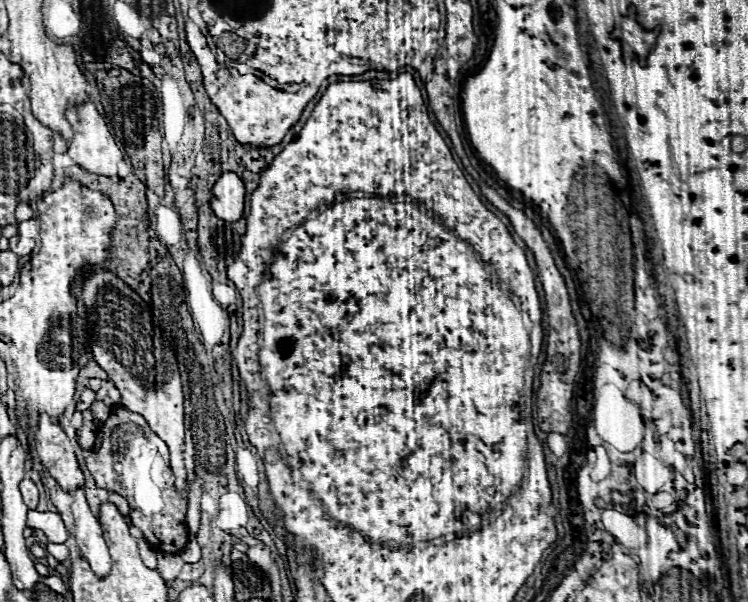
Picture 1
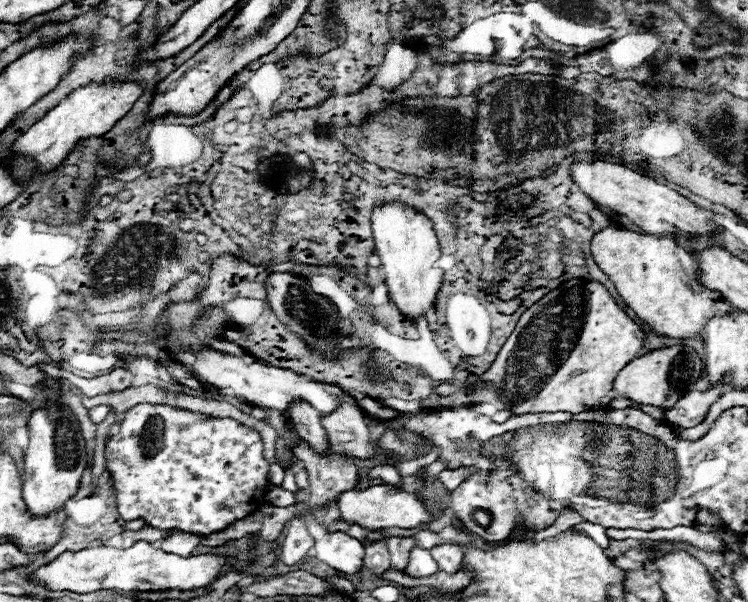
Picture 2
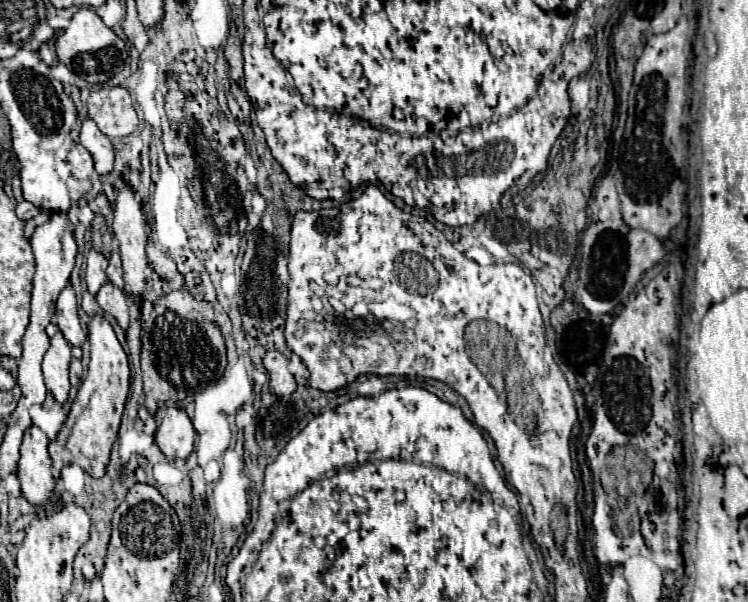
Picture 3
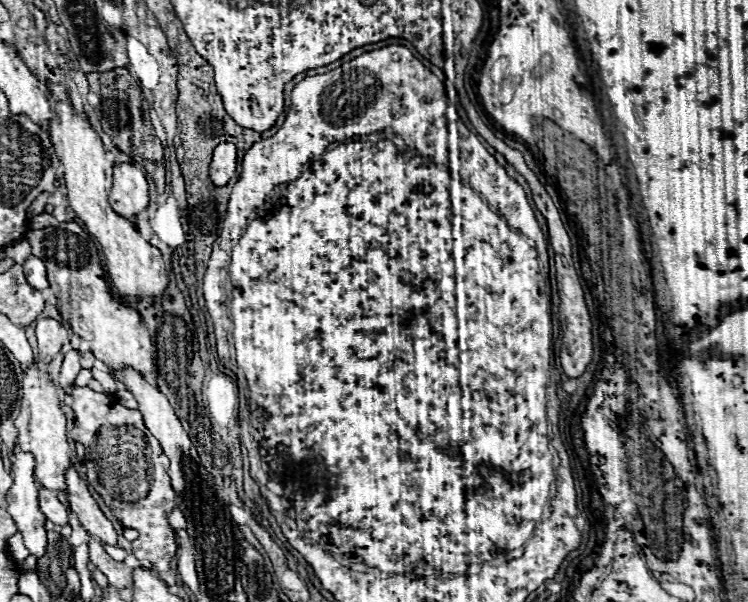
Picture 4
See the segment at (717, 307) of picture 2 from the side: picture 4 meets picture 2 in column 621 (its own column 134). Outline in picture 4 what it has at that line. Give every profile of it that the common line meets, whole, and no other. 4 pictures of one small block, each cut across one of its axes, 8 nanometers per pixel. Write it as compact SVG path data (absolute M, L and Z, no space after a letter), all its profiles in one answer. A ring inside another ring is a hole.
M54 96L54 100L56 100L56 118L50 120L50 138L54 142L56 154L64 164L70 208L76 212L76 216L84 222L88 232L100 244L106 258L112 290L118 296L154 300L168 286L168 274L164 268L162 254L158 252L158 248L154 248L140 236L140 232L128 218L116 214L108 204L108 192L112 184L112 172L110 172L112 164L108 164L106 150L102 146L98 132L90 126L90 122L84 116L80 116L74 110L70 102L64 102L58 96Z

